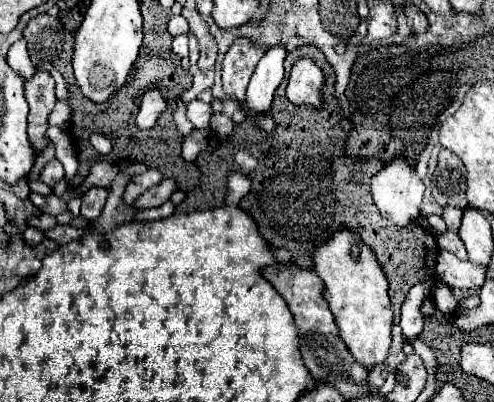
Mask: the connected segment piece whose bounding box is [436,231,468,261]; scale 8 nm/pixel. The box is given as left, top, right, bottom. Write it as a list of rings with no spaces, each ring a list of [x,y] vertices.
[[[454,231],[438,233],[438,235],[436,235],[436,241],[438,241],[438,247],[440,247],[440,249],[446,249],[446,251],[454,253],[454,255],[456,255],[458,259],[462,259],[462,261],[468,259],[468,251],[466,251],[462,239],[458,237],[458,233],[454,233]]]

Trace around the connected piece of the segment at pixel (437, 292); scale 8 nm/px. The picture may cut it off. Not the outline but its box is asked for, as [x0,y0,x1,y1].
[434,283,458,313]

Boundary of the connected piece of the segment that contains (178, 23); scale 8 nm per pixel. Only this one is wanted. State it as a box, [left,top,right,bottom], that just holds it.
[168,15,188,35]

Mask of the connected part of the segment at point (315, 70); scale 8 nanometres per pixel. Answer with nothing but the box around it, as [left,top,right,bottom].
[286,59,324,107]

